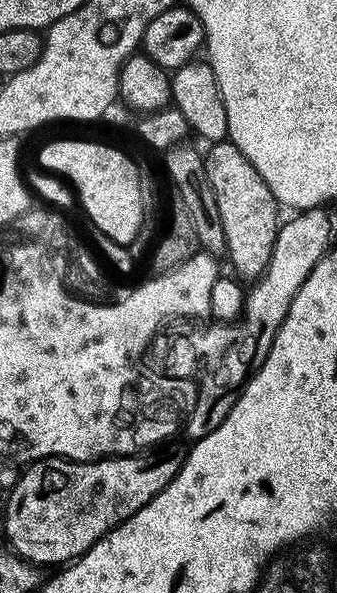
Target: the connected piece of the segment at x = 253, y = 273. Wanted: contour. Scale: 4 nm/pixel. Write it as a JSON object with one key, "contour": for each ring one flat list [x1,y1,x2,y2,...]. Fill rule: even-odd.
{"contour":[[228,139,215,141,207,149,204,156,208,189,210,193,214,192,212,205,227,237,228,260,234,264,233,272,239,278,257,279,261,277,272,259,272,251,280,228,279,203,272,195,268,183,264,183,260,171,256,171,256,167,248,163,245,155,232,142]]}

